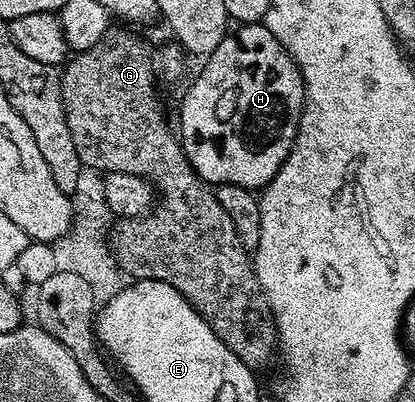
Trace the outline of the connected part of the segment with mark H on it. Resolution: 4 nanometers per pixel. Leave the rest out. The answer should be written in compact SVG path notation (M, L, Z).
M242 24L237 27L238 31L227 33L226 37L220 40L220 44L205 59L202 71L194 78L194 83L186 90L186 95L182 98L182 111L178 114L178 122L182 125L180 129L180 141L186 158L192 164L192 168L197 172L202 181L207 184L221 184L223 186L239 186L245 190L261 191L262 187L270 183L271 177L284 164L284 160L290 154L290 149L294 143L294 137L300 124L300 116L304 108L304 80L302 73L298 71L298 65L292 60L292 56L280 44L280 40L271 38L268 28L264 24Z

